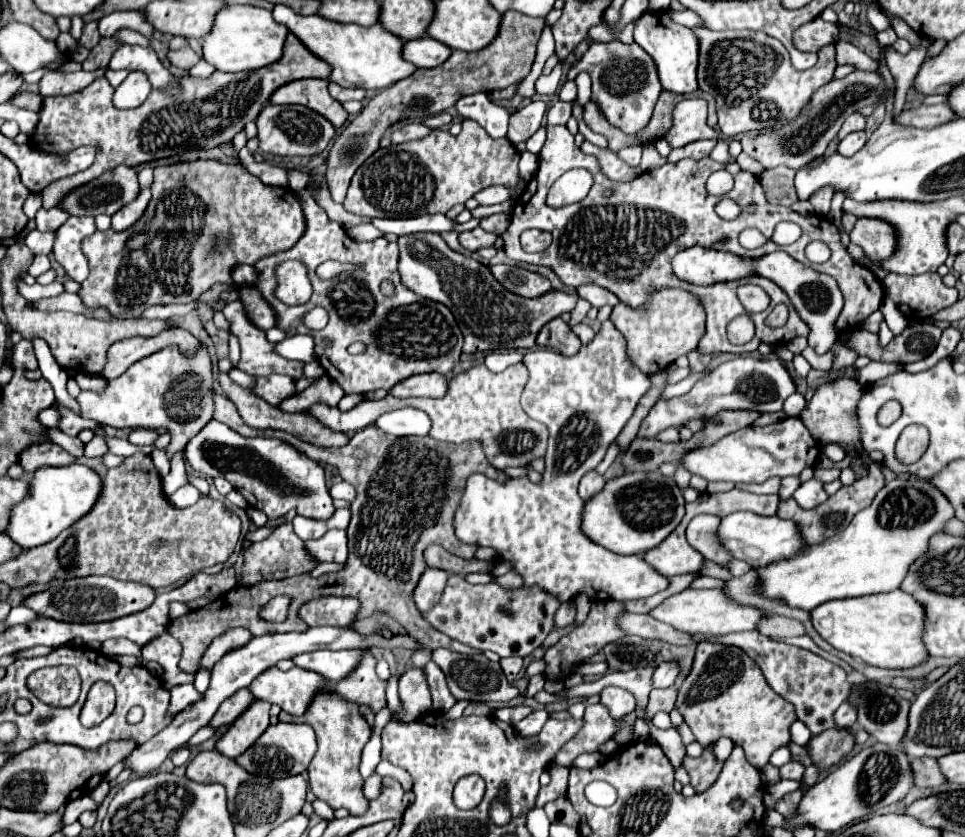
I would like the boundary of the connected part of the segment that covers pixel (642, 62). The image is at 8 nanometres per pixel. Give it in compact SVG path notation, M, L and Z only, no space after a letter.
M631 49L629 53L617 53L615 65L593 65L593 97L607 121L623 133L639 133L651 119L653 107L661 93L661 83L653 65L653 59L643 49Z

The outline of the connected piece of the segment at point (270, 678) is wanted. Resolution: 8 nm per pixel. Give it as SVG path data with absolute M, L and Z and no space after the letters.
M271 667L253 679L247 689L255 699L279 705L291 715L303 715L307 703L311 701L311 695L315 695L315 691L329 691L331 685L321 675L303 671L299 667L293 667L289 671Z

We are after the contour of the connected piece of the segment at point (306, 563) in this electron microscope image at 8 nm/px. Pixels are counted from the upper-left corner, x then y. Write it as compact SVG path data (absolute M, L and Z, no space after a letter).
M283 521L273 529L273 533L267 539L245 547L243 571L237 577L237 585L251 587L251 585L259 585L263 581L285 579L285 577L293 577L299 573L309 573L311 569L315 569L315 565L317 563L311 563L311 559L307 559L307 551L303 551L303 541L293 533L291 521Z

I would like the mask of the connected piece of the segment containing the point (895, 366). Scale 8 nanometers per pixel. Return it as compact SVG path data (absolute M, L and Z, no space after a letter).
M871 361L867 367L863 367L859 371L859 383L861 385L871 385L891 373L897 373L901 371L905 365L903 363L877 363L877 361Z

